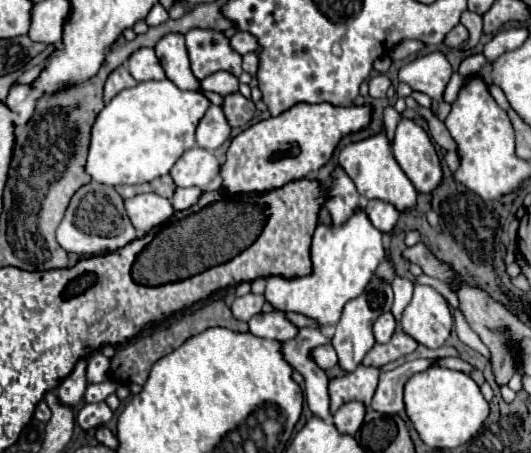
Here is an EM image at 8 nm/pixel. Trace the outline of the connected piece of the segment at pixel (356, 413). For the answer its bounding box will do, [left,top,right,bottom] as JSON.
[333,400,365,434]

